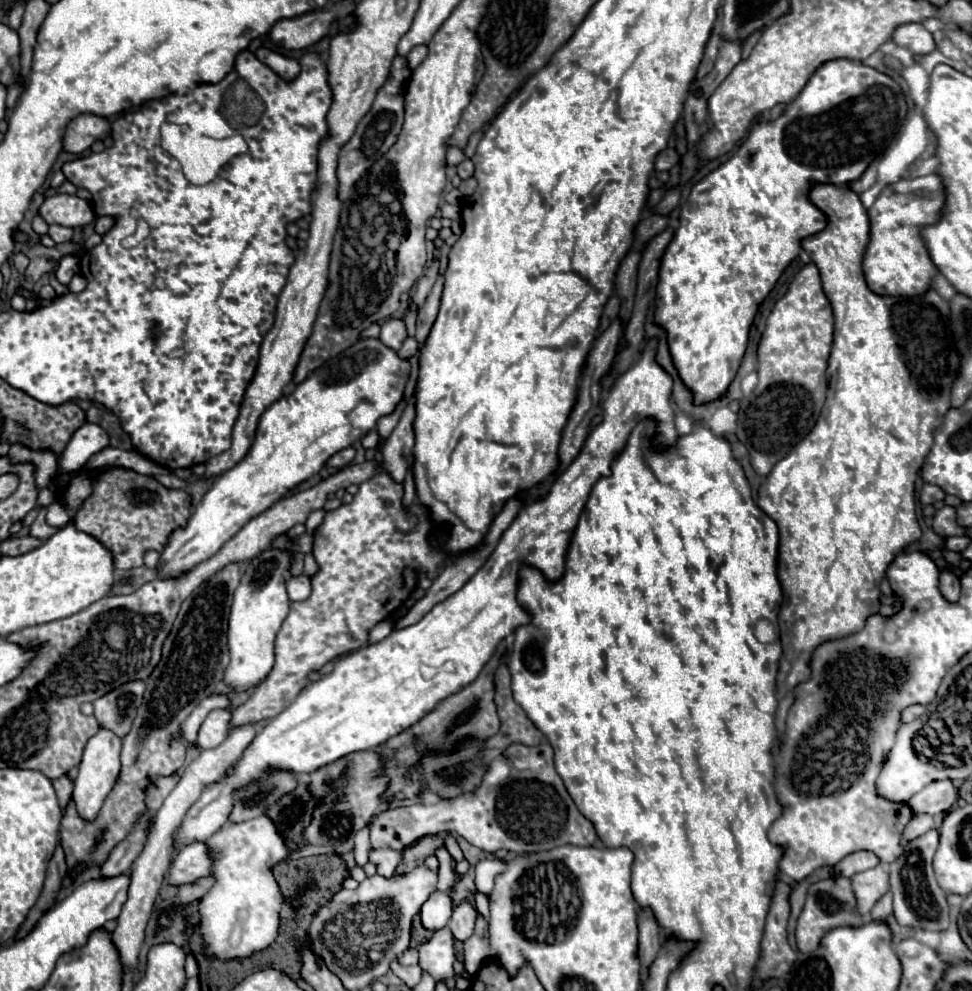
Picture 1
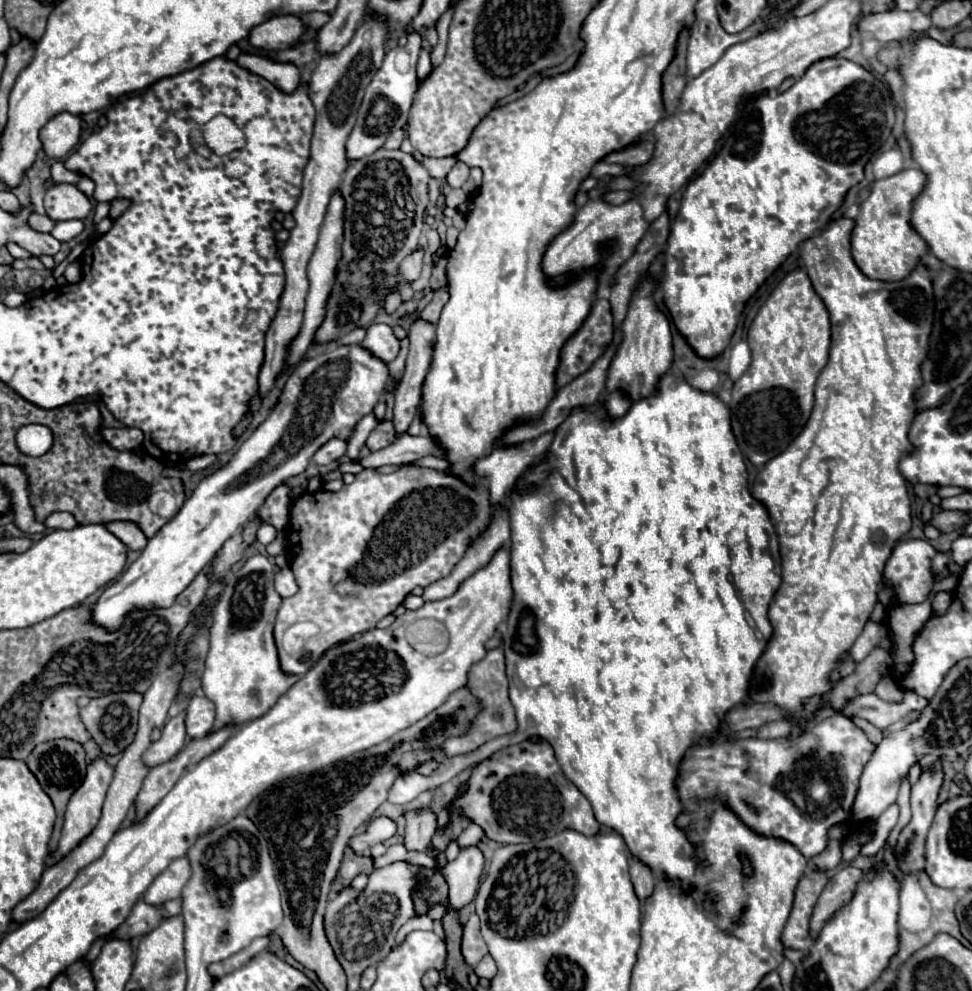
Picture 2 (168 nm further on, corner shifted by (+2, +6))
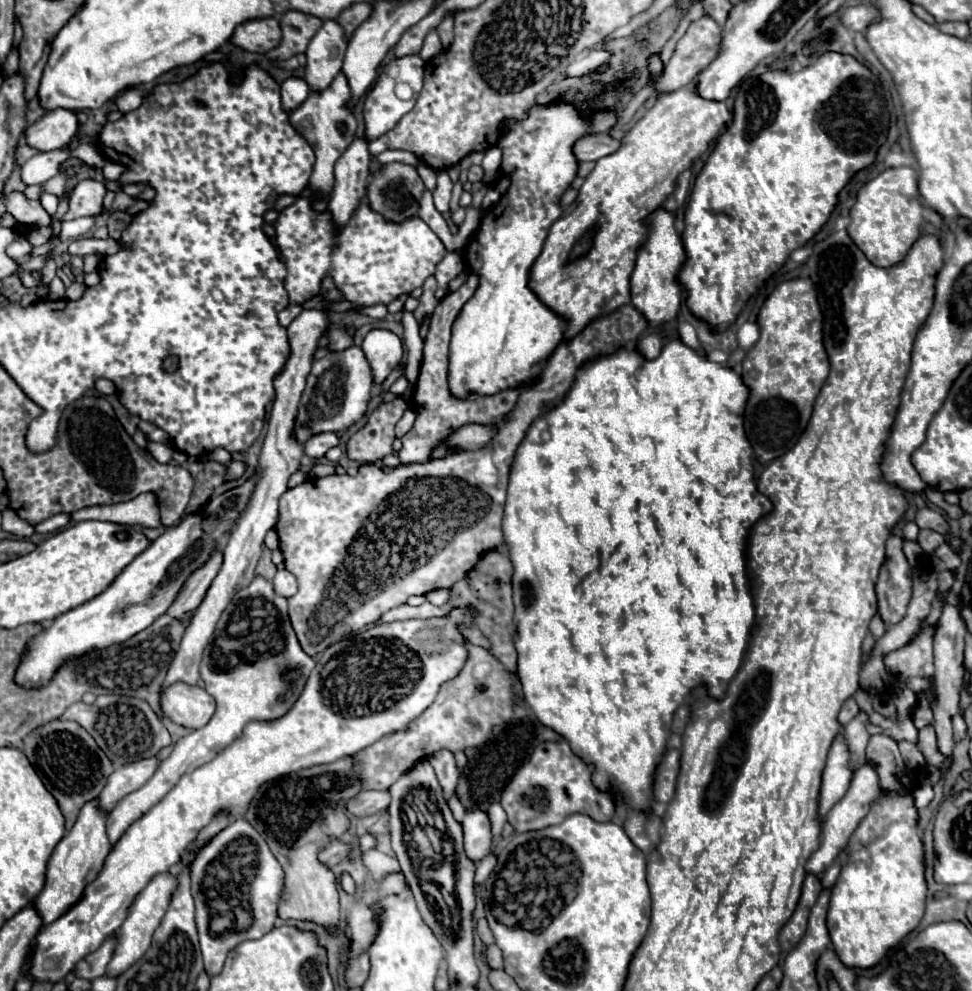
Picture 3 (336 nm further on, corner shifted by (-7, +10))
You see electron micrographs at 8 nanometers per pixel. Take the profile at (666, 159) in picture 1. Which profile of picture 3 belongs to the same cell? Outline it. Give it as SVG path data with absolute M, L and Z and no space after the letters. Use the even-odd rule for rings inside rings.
M594 133L594 135L584 135L580 137L572 153L578 161L598 161L598 157L604 157L606 153L614 153L614 145L618 145L618 139L612 139L606 133Z

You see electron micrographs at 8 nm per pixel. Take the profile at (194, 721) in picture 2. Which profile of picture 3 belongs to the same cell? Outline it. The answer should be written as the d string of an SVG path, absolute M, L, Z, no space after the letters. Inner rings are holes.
M172 683L158 691L160 711L176 725L200 729L214 715L214 699L196 685Z

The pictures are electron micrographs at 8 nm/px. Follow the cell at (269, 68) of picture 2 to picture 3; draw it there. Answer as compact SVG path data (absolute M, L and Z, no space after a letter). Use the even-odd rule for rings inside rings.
M290 77L282 83L280 87L280 97L282 97L282 109L284 111L294 111L298 105L302 105L302 101L306 101L310 89L306 85L304 79L296 79L296 77Z

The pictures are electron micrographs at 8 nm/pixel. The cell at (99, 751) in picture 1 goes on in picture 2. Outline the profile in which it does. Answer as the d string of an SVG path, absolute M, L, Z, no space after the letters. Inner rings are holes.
M103 755L89 763L83 783L77 787L77 791L75 791L75 793L71 795L71 799L69 799L69 805L67 805L67 811L65 811L65 825L63 825L63 833L61 833L61 841L59 841L59 849L57 849L57 853L53 853L53 857L47 859L49 865L55 863L55 861L59 861L61 857L65 857L71 849L75 849L75 847L79 845L79 841L81 841L83 837L87 837L87 835L93 831L93 827L95 827L97 821L99 821L101 805L103 805L105 791L107 791L111 779L113 779L113 767L107 763L107 759L105 759Z

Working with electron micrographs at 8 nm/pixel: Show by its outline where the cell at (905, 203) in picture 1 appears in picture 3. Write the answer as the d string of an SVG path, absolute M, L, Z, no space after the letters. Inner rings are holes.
M894 167L884 169L878 177L862 185L856 195L856 203L850 209L848 235L858 245L858 249L876 267L892 267L902 261L908 249L922 233L922 203L916 185L914 167Z

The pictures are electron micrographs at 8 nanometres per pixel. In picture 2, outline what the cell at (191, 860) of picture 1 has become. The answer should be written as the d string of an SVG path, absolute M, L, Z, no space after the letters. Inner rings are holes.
M179 857L177 861L173 861L169 865L167 871L163 871L161 875L155 877L155 881L143 893L143 901L153 903L153 905L159 905L163 901L177 899L181 895L181 889L189 881L189 877L191 877L189 859L187 857Z

